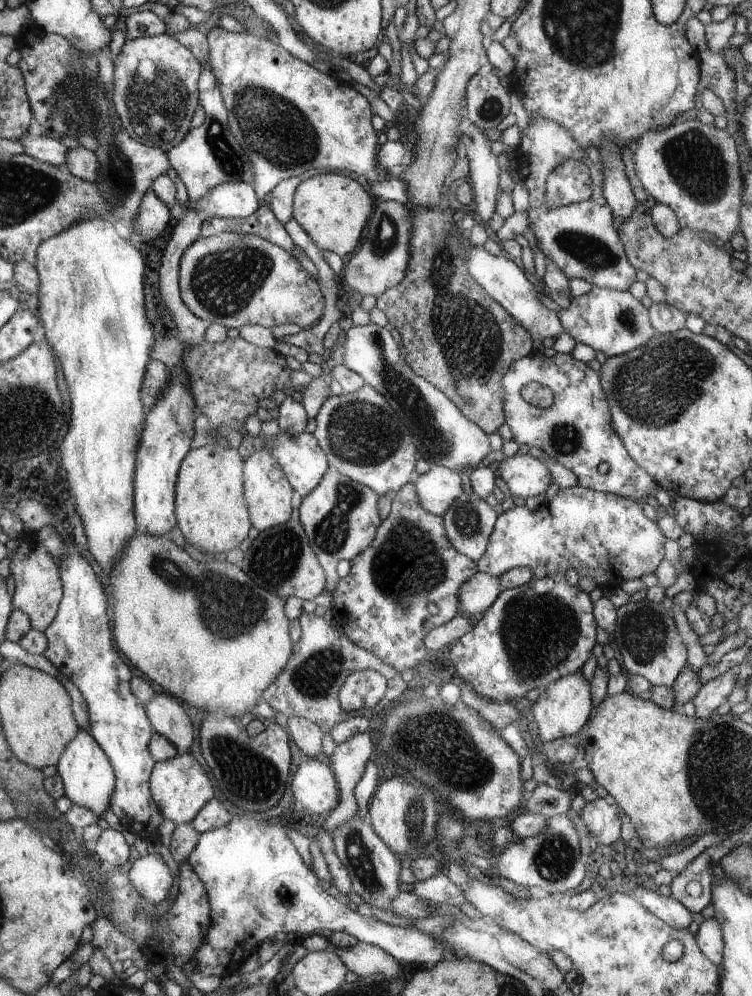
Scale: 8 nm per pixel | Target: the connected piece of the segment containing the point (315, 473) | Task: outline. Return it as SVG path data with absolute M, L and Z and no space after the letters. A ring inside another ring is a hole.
M280 430L270 440L262 438L261 433L256 438L250 436L248 432L243 432L243 435L242 444L238 449L242 457L248 459L252 454L264 449L269 451L269 454L281 464L281 470L285 471L285 475L288 476L289 482L292 484L294 490L298 494L302 494L303 498L318 486L326 472L330 470L329 460L326 459L325 452L322 451L320 444L312 433L305 431L298 435L292 435Z

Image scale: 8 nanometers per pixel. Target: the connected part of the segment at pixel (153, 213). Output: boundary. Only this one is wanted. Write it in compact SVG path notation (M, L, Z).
M150 190L150 198L146 194L146 202L142 202L142 214L138 214L138 220L136 220L138 222L136 232L144 234L146 238L154 238L162 230L166 230L170 216L169 207Z

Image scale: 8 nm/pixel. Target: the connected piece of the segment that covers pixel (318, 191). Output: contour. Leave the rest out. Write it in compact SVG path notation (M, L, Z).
M340 172L318 174L304 180L293 197L293 220L310 236L322 251L334 252L341 257L352 254L362 237L366 222L372 220L374 202L370 194L352 178Z

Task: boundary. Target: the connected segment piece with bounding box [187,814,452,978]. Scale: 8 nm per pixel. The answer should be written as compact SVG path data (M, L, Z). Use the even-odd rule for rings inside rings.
M236 814L227 826L199 834L196 847L187 860L204 883L210 897L210 906L213 907L212 926L206 934L206 942L196 954L196 962L198 962L196 970L202 976L214 975L224 978L234 972L238 973L242 962L254 953L258 944L278 934L289 932L320 934L322 930L342 931L354 936L358 942L366 942L382 948L398 962L408 962L416 966L436 964L452 955L448 948L440 944L440 936L436 940L434 934L373 920L368 916L360 915L347 901L338 896L332 898L328 892L324 892L318 884L316 874L304 864L304 860L296 852L284 825L286 824L258 822L249 816Z

